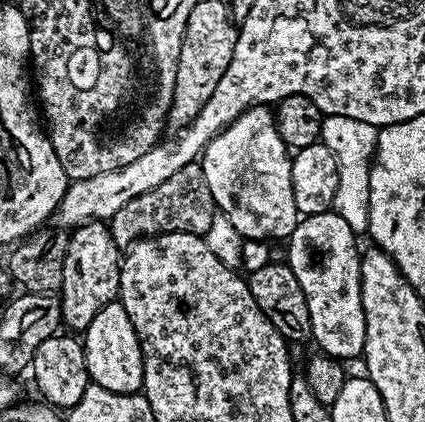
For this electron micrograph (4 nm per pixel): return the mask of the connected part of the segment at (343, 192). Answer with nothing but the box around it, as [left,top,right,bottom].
[321,116,379,234]

